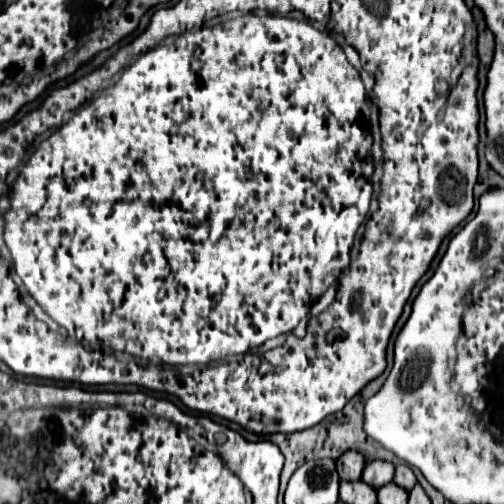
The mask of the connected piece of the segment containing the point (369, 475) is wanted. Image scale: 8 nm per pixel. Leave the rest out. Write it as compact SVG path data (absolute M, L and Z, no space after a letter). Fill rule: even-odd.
M373 460L365 466L361 480L373 488L381 488L389 482L393 482L395 476L395 466L389 462L381 462L381 460Z

